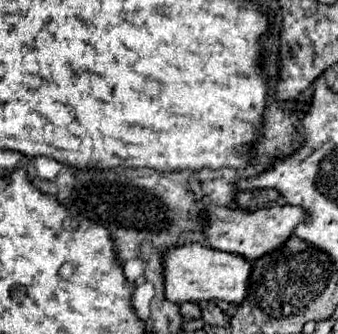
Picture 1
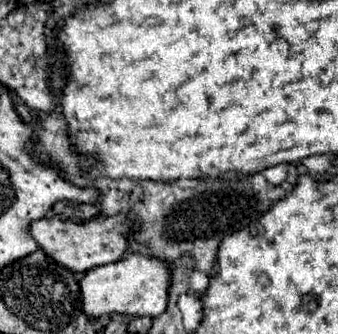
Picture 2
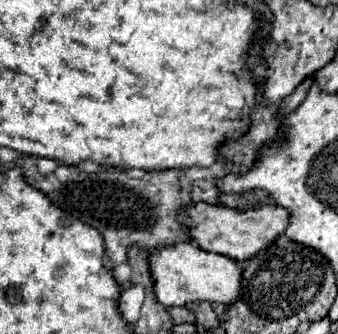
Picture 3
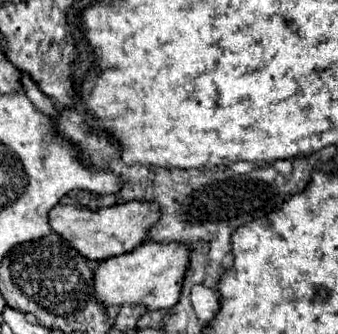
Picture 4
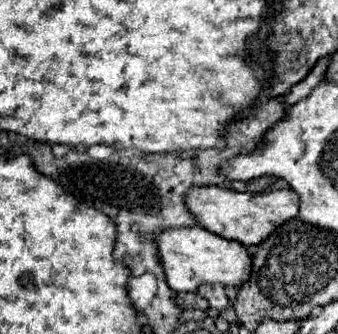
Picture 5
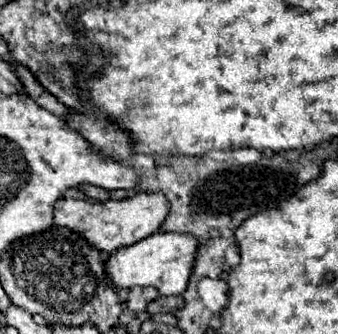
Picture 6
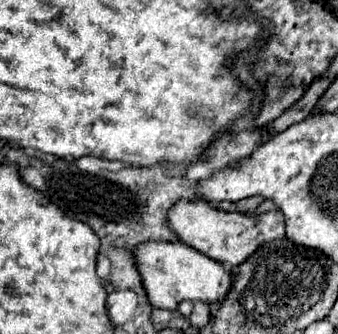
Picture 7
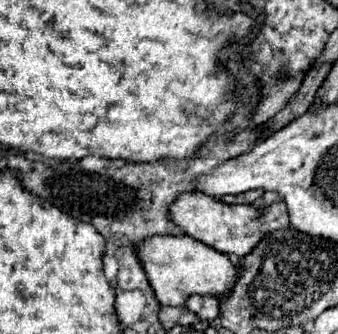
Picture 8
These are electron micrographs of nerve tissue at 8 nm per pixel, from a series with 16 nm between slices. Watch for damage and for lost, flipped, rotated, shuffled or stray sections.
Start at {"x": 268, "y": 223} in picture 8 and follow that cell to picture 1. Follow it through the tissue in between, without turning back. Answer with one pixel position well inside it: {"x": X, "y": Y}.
{"x": 254, "y": 235}

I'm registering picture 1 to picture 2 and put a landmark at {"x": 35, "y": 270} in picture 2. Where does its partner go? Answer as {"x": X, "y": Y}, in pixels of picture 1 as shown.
{"x": 294, "y": 255}

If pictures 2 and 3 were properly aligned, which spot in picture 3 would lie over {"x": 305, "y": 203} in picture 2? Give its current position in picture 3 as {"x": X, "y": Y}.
{"x": 16, "y": 195}

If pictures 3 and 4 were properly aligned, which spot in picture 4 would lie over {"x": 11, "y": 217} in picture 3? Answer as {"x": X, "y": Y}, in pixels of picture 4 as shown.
{"x": 319, "y": 224}

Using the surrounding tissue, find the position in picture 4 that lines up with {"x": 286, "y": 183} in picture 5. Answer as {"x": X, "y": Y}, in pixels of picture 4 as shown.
{"x": 61, "y": 198}

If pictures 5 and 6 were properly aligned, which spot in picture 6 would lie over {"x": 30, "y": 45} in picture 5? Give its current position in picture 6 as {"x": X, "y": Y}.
{"x": 318, "y": 44}

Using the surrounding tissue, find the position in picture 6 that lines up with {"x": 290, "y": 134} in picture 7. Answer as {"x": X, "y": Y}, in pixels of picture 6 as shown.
{"x": 50, "y": 120}

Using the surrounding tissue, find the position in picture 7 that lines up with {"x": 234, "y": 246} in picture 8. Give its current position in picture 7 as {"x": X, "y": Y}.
{"x": 228, "y": 254}

